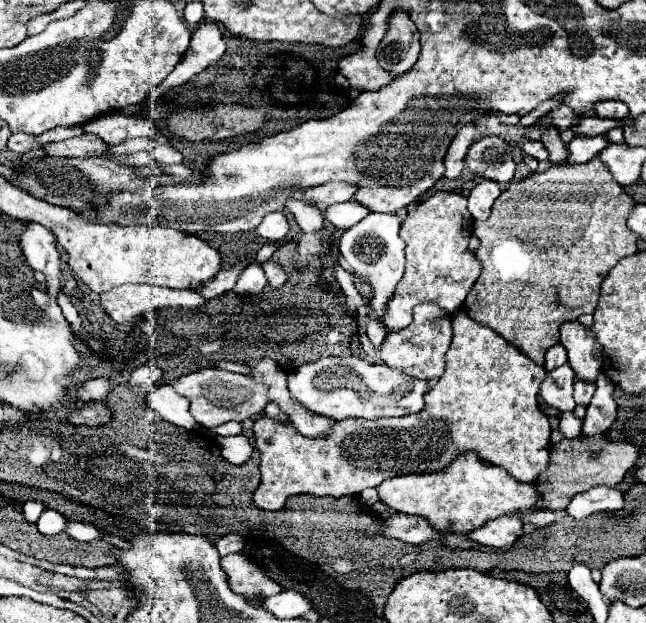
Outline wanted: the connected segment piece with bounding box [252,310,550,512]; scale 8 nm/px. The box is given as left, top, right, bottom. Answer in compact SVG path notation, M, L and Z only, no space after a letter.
M464 310L456 312L452 316L452 328L454 328L454 338L452 338L452 344L446 352L446 368L444 368L444 374L440 376L440 380L430 388L430 392L426 394L426 406L422 410L422 414L414 414L414 416L400 416L400 418L376 418L376 420L364 420L364 418L346 418L346 420L340 420L340 422L332 422L332 432L328 436L320 436L320 438L308 438L308 436L302 436L294 426L292 422L280 422L278 418L268 418L268 416L260 416L258 420L254 420L252 424L252 432L254 432L254 438L256 438L256 448L260 452L260 472L262 472L262 482L258 486L258 490L254 492L254 504L262 510L268 510L268 512L276 512L282 508L282 504L286 504L286 498L288 496L294 496L294 494L314 494L314 496L334 496L334 498L340 498L340 496L352 496L352 494L360 494L362 490L366 488L376 488L380 482L384 482L386 478L394 478L394 476L400 476L400 474L422 474L422 472L428 472L428 470L438 470L442 466L448 466L448 462L456 456L456 454L462 454L464 450L474 450L478 452L486 462L492 462L494 466L502 466L504 470L508 470L508 474L512 474L518 482L536 482L536 478L540 476L540 472L548 466L550 462L550 422L548 418L542 414L542 410L538 408L538 392L540 392L540 382L544 380L546 376L546 370L544 366L538 366L534 364L532 360L526 358L526 354L522 354L520 350L516 350L514 344L508 344L500 334L496 334L494 330L490 330L488 326L484 324L478 324L476 320L472 320Z

